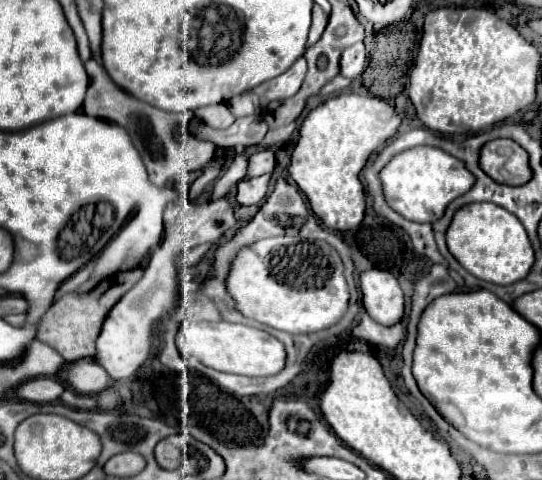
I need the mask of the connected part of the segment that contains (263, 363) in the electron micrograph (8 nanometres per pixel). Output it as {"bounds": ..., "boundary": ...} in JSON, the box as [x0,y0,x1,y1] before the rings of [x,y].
{"bounds":[176,321,286,377],"boundary":[[[228,321],[182,323],[176,335],[176,345],[184,357],[192,355],[206,367],[212,367],[224,373],[248,375],[248,377],[276,375],[284,369],[284,361],[286,361],[284,345],[276,337],[272,337],[270,333],[258,327],[238,325],[238,323],[228,323]]]}

